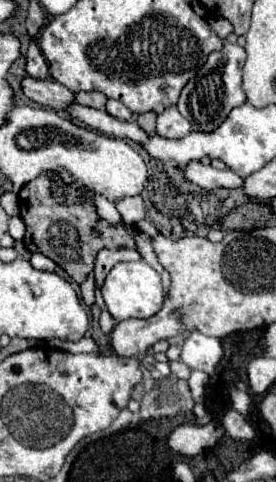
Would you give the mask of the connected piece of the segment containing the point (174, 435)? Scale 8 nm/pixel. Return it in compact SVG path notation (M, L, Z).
M209 422L205 426L177 426L169 436L169 450L175 454L195 456L207 448L211 448L223 436L223 428L217 422Z

